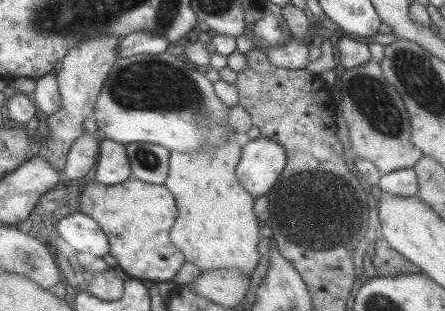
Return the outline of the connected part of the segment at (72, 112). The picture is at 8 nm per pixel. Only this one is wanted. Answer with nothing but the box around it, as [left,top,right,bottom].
[40,35,123,178]

